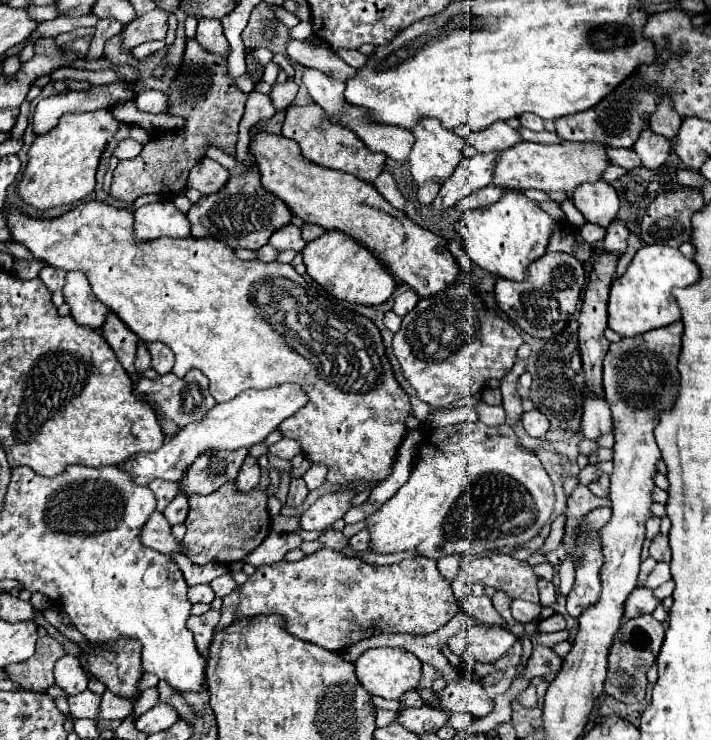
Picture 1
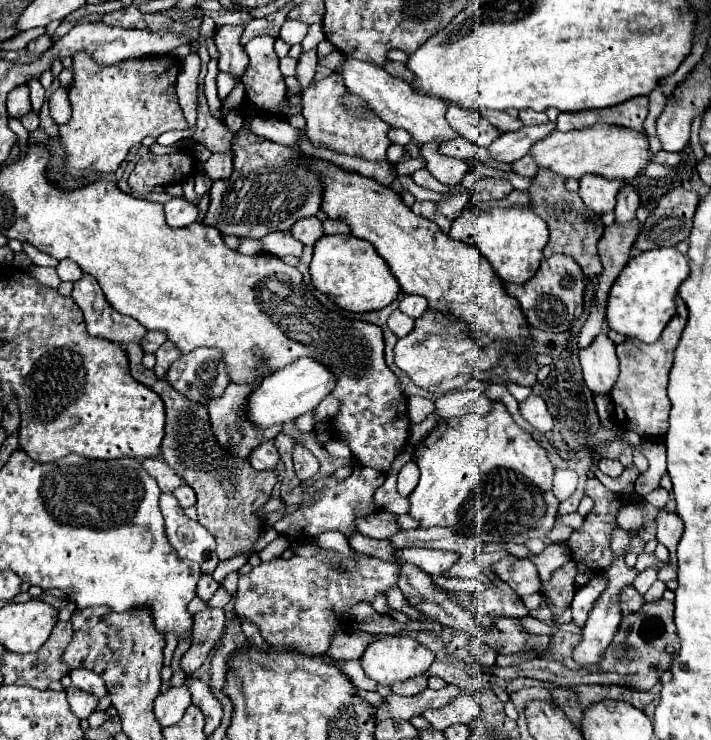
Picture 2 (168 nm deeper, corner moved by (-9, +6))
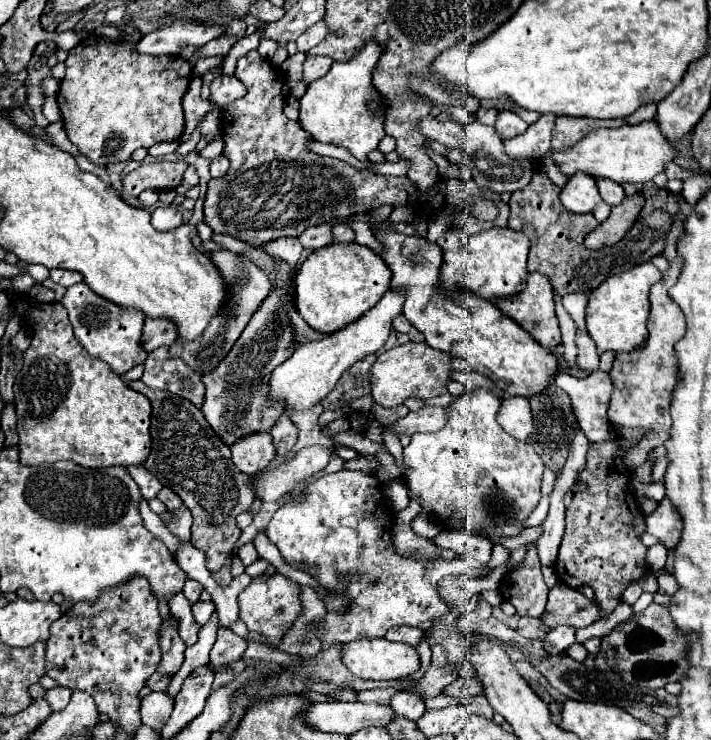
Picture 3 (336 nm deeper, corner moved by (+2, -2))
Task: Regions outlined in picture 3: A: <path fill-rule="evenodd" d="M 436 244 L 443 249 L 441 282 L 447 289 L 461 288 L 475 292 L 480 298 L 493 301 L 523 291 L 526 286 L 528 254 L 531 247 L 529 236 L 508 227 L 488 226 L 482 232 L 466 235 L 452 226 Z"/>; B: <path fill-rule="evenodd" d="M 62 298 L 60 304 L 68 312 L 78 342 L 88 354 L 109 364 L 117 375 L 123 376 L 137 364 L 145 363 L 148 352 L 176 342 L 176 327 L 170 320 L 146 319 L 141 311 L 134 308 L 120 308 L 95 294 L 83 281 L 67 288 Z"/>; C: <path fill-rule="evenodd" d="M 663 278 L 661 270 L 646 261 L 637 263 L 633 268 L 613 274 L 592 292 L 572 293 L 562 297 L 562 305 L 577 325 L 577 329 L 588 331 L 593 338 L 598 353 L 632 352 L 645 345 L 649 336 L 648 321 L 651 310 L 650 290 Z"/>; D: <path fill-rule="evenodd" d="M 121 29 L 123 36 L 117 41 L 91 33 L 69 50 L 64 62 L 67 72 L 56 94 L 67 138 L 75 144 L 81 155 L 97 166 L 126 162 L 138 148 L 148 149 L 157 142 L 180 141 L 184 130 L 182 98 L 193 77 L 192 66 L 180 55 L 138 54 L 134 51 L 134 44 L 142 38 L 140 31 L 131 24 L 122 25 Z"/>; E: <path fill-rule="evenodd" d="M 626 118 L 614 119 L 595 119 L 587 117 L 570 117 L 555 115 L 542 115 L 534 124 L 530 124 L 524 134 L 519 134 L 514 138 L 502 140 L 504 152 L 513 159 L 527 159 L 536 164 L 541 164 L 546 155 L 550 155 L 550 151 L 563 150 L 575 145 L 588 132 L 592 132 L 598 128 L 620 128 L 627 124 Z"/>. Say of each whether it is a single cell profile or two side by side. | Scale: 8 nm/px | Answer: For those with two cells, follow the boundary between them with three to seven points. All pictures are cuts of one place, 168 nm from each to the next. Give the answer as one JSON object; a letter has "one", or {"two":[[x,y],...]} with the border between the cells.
{"A":"one","B":{"two":[[146,319],[141,328],[139,344],[147,353]]},"C":{"two":[[587,294],[585,313],[585,326],[587,330]]},"D":"one","E":{"two":[[556,117],[553,120],[551,130],[550,146],[552,148]]}}

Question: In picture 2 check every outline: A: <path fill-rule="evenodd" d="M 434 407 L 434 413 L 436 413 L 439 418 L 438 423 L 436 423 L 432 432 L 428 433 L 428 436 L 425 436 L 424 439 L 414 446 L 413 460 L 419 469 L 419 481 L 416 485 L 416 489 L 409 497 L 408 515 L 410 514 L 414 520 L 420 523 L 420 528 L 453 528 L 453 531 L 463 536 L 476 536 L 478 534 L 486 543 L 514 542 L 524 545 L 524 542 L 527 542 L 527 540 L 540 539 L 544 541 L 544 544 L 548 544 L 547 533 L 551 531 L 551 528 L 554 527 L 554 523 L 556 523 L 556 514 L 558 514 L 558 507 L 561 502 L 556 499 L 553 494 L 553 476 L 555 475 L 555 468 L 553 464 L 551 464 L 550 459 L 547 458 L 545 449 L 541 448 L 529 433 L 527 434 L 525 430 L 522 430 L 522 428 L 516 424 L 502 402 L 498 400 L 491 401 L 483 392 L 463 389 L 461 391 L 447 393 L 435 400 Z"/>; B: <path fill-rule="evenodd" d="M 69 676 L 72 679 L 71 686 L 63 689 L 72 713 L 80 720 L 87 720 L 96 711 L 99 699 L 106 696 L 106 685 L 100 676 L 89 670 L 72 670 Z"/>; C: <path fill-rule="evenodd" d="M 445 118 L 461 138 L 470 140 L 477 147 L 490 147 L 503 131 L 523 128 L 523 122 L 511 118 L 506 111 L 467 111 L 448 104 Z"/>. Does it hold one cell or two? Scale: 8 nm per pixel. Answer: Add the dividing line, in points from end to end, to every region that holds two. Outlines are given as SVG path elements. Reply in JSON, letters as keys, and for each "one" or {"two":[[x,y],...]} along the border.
{"A":{"two":[[492,401],[490,410],[484,415],[470,412],[458,417],[439,419]]},"B":{"two":[[71,685],[75,685],[93,694],[98,699]]},"C":{"two":[[479,111],[486,120],[501,132]]}}

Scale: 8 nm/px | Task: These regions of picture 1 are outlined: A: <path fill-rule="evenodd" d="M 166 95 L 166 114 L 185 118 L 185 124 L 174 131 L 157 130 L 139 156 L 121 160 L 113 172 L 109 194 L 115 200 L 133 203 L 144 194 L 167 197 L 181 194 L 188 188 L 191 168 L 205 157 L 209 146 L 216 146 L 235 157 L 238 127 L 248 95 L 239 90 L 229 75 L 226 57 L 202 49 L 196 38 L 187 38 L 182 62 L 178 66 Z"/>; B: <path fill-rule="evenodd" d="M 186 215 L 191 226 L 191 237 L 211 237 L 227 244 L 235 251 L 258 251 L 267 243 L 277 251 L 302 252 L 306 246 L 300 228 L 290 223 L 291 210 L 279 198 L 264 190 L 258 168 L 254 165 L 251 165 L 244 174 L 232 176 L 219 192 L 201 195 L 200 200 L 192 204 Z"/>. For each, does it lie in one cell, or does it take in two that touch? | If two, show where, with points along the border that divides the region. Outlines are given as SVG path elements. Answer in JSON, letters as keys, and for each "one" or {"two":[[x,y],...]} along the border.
{"A":"one","B":{"two":[[290,223],[277,228],[268,237],[268,242]]}}

